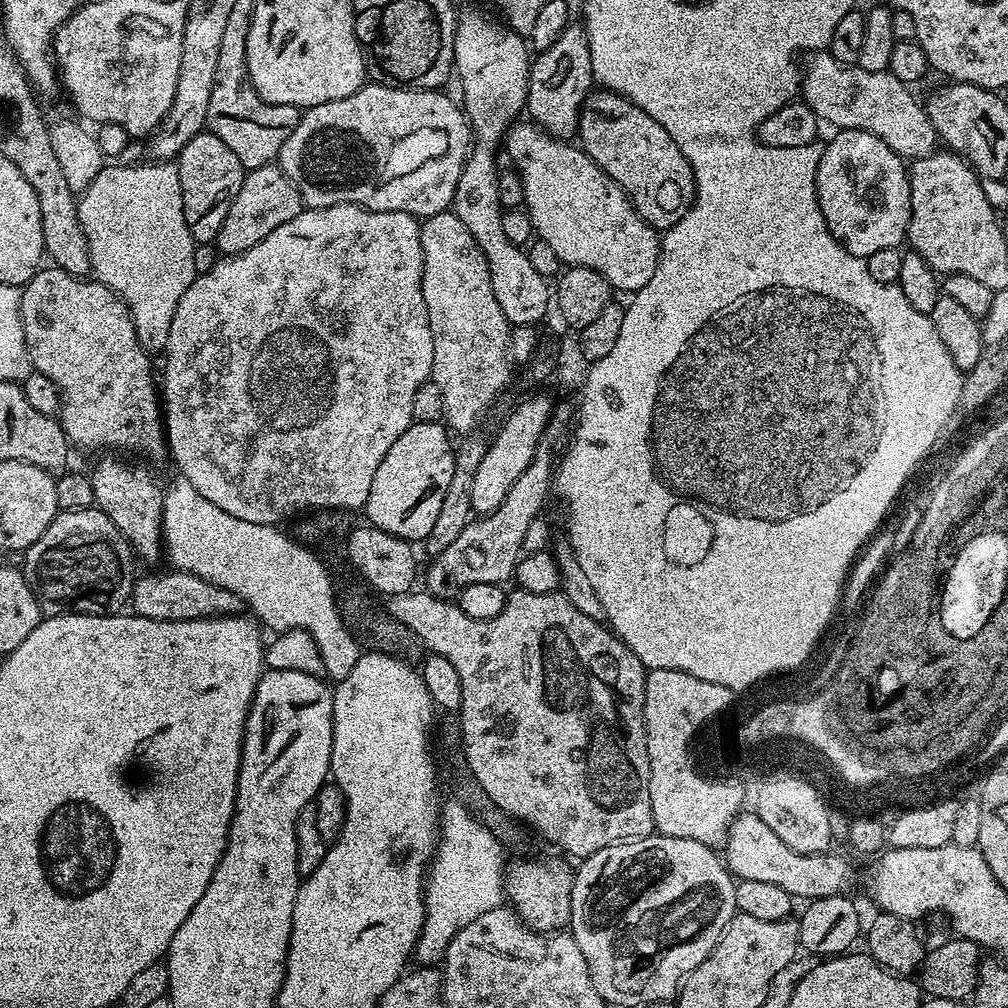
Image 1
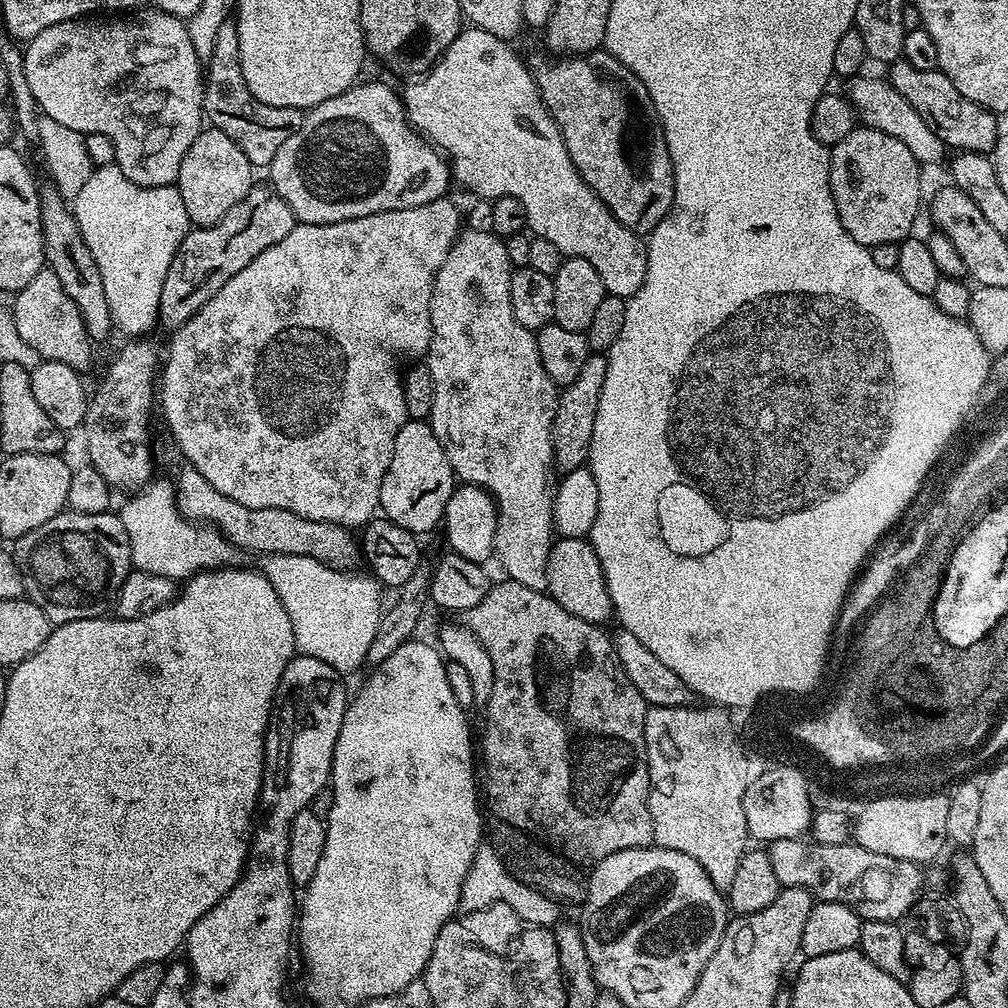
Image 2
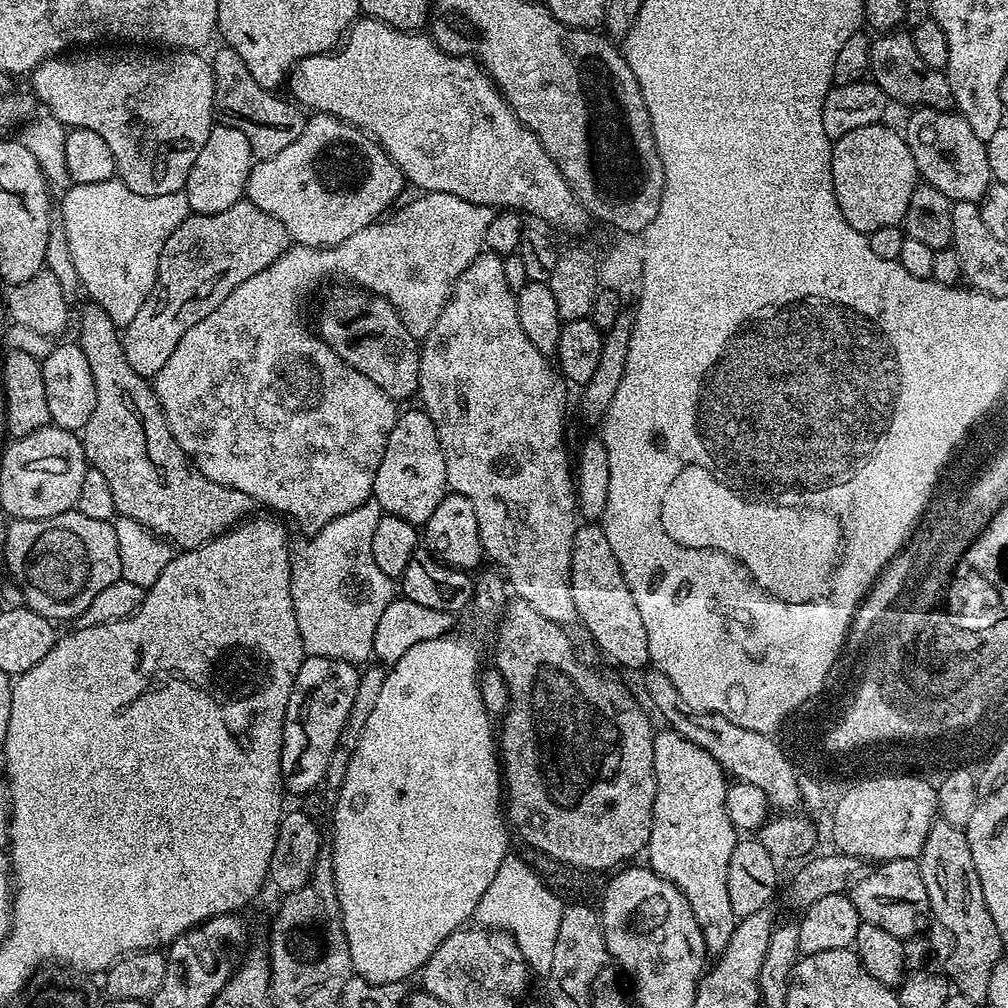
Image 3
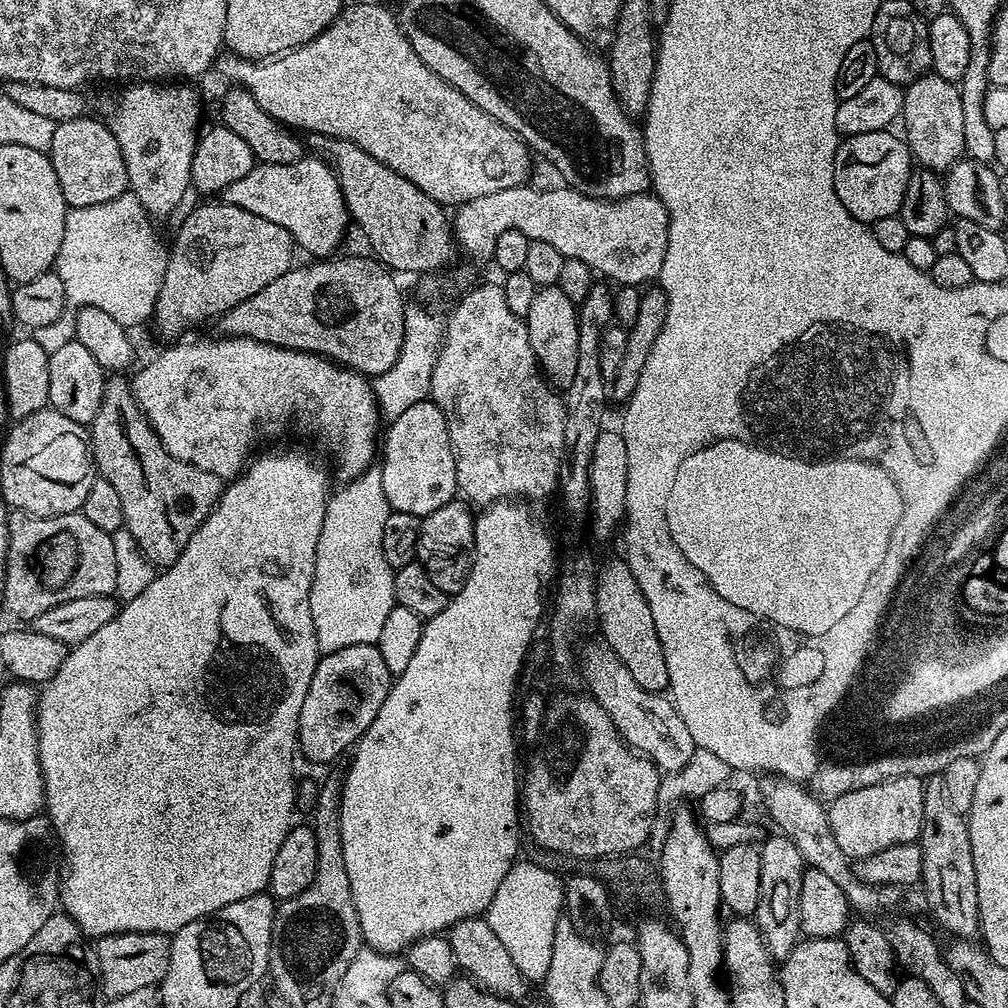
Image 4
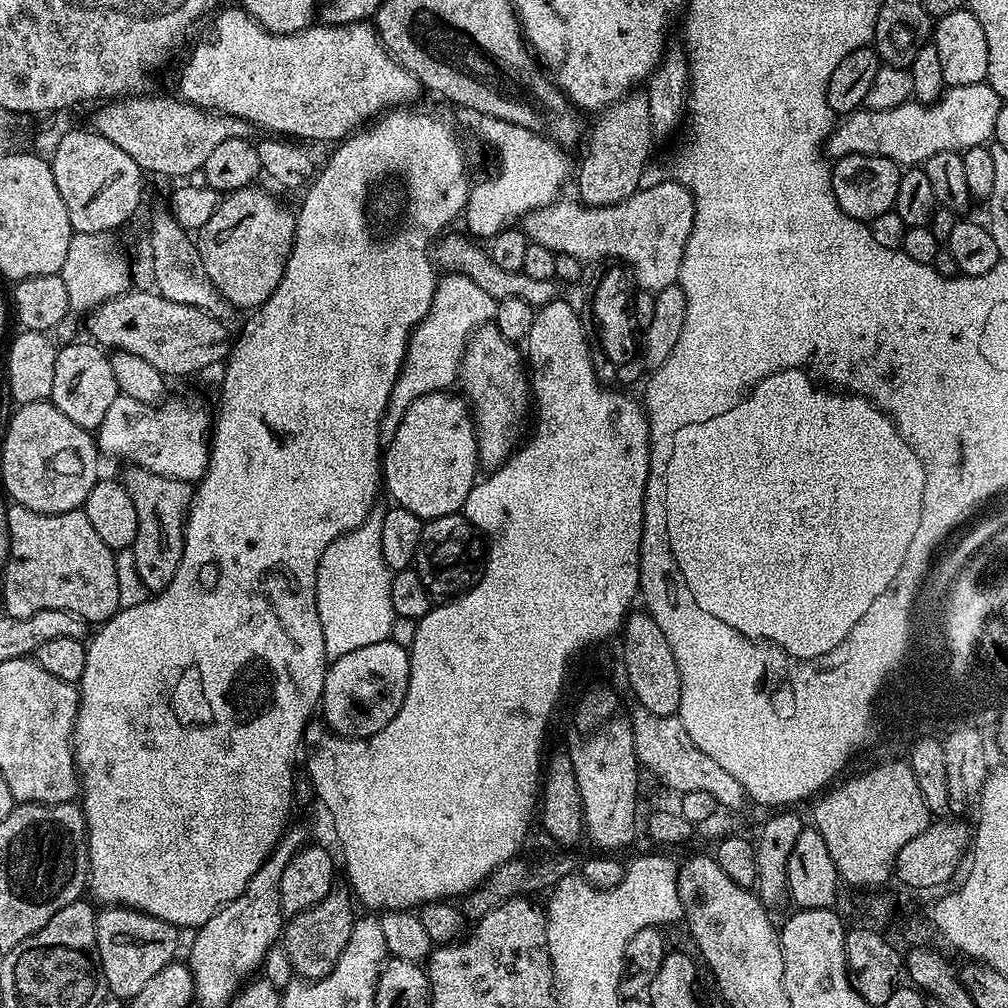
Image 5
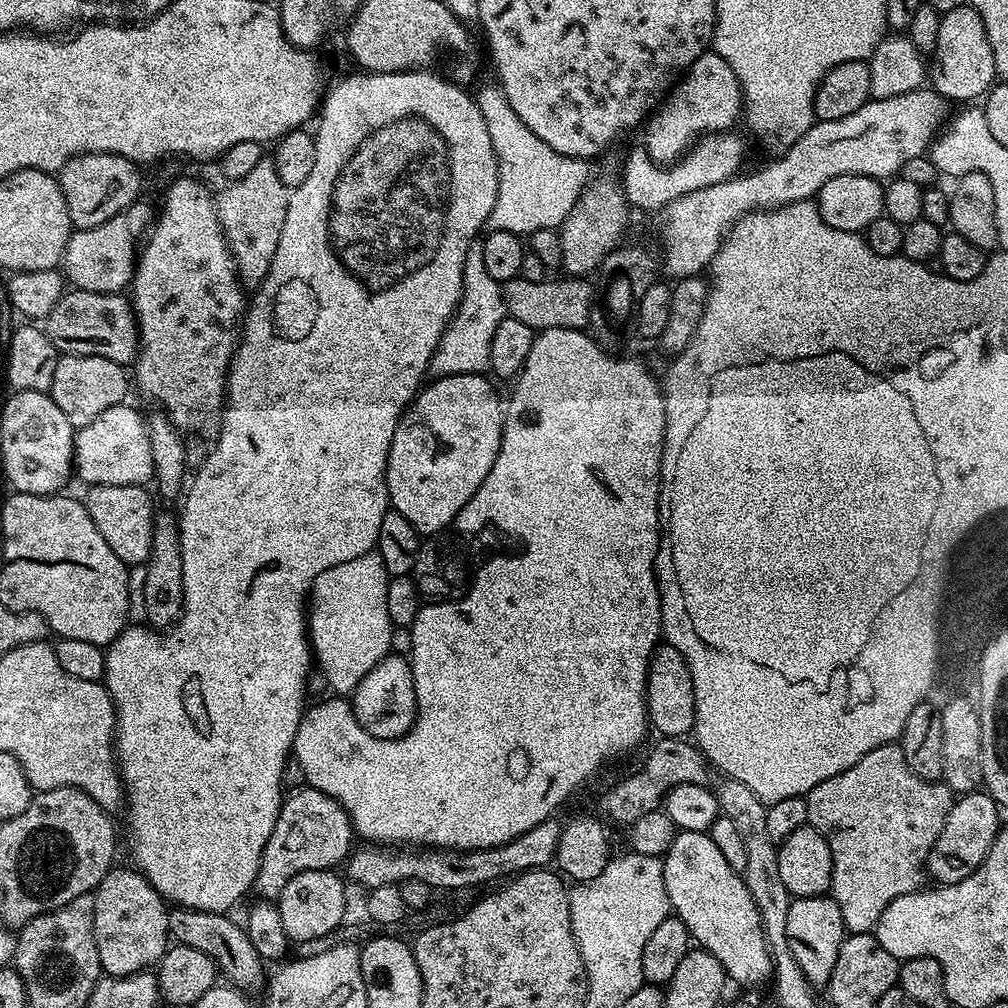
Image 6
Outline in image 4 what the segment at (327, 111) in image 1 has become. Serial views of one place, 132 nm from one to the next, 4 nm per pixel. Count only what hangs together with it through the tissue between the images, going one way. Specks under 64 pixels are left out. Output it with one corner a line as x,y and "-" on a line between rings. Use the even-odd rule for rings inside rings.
305,154
301,160
289,164
257,163
246,174
246,178
238,178
238,182
230,182
222,193
223,203
233,204
242,210
250,210
250,214
258,214
258,218
266,218
266,222
274,222
274,226
282,226
292,235
292,243
297,249
309,252
312,258
328,258
344,240
344,231
350,228
348,207
340,189
336,172
324,160
315,154

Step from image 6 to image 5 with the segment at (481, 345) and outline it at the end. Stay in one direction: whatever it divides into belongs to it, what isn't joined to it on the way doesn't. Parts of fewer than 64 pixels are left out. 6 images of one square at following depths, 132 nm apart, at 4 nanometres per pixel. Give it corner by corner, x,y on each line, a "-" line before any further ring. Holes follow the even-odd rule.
445,273
437,281
431,308
408,340
407,356
384,411
380,423
383,441
392,439
403,415
418,398
447,391
452,386
450,384
457,381
465,346
476,332
495,319
497,303
486,290
479,289
470,278
460,273

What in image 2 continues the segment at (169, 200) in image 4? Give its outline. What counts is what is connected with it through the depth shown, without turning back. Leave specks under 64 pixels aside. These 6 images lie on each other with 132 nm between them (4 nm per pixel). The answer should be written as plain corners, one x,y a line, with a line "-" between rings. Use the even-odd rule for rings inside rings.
136,10
131,14
121,15
119,18
81,18
58,22
54,26
46,26
46,30
42,30
33,40
27,41
23,53
27,83
37,100
39,111
43,115
58,122
61,126
83,133
84,136
106,134
106,138
110,138
110,142
114,142
115,165
122,170
122,174
126,174
126,178
130,178
130,182
147,188
175,184
178,170
182,166
182,158
186,158
186,150
190,150
190,146
194,146
194,138
198,138
206,120
204,114
204,77
206,72
198,54
194,54
188,25
181,17
155,10

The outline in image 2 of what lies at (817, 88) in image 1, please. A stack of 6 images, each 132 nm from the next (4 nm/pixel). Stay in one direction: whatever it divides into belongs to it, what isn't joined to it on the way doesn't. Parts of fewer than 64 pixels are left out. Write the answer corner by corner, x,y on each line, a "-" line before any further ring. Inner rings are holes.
857,74
851,77
847,81
848,89
846,89
848,101
855,108
863,127
882,130
882,134
898,138
898,142
902,142
902,146
910,149
910,154
914,154
914,158
921,166
938,163
943,158
944,152
946,153
946,145
942,142
942,138
938,138
938,134
934,134
934,130
930,130
930,126
922,122
918,110
914,110
914,106
910,106
910,102
906,102
906,98
902,98
902,94
898,94
898,90
894,90
894,86
889,84
887,79
880,77
879,80
876,76
864,75

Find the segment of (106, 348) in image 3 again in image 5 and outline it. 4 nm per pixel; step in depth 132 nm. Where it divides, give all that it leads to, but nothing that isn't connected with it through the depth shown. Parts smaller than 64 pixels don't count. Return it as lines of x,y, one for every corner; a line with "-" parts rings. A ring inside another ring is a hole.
128,466
125,469
122,483
138,513
138,534
130,549
134,554
134,566
138,566
138,574
149,593
159,594
166,590
166,586
170,586
178,570
178,562
182,562
184,521
187,520
188,508
192,505
194,488
189,481
166,478
145,468

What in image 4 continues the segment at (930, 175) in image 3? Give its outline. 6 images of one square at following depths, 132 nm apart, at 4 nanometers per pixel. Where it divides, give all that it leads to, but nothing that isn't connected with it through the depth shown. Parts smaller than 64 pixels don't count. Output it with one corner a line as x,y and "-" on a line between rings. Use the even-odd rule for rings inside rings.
927,72
919,76
910,85
905,87
903,96
903,110
901,112
902,124
904,120
905,141
913,159
923,168
928,168
938,174
951,168
965,155
965,139
963,137
963,107
959,87
951,80
940,75

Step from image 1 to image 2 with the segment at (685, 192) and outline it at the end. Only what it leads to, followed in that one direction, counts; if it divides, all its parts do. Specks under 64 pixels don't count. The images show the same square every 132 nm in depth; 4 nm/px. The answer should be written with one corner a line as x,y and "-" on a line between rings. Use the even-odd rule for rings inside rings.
606,50
559,58
543,55
530,60
530,67
536,77
540,101
548,108
566,142
570,162
574,162
586,186
594,190
622,226
637,234
652,232
674,202
674,170
663,135
655,134
644,140
644,112
640,108
648,110
652,106
646,86
642,86
639,78

